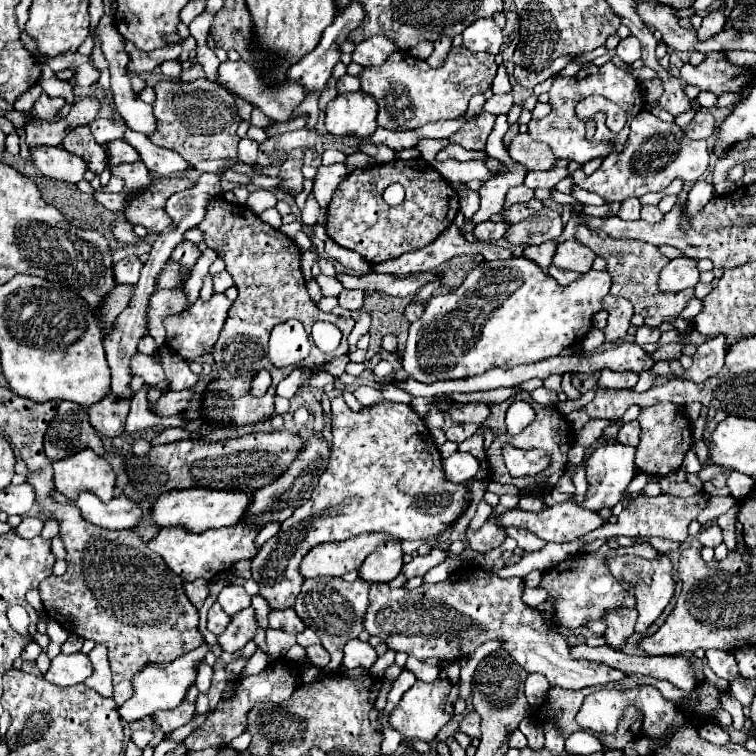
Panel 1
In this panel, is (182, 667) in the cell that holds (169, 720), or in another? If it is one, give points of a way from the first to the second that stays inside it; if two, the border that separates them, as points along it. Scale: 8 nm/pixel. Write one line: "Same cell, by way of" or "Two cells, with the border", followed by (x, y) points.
Two cells, with the border (154, 716), (160, 711), (179, 707), (180, 703), (186, 698), (188, 689), (195, 683)

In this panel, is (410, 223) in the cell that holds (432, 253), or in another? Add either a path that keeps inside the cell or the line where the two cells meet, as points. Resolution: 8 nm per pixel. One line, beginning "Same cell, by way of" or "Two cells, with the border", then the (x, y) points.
Two cells, with the border (388, 260), (398, 258), (405, 252), (424, 248), (427, 244), (431, 244), (443, 230), (446, 230), (450, 223), (453, 223)

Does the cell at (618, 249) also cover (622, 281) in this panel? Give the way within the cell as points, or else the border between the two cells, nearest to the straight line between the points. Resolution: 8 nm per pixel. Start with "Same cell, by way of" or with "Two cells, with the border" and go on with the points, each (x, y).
Same cell, by way of (627, 273)

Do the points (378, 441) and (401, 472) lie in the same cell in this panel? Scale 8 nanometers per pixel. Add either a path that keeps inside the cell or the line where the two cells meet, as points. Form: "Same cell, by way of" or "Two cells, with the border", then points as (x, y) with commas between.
Same cell, by way of (389, 456)

